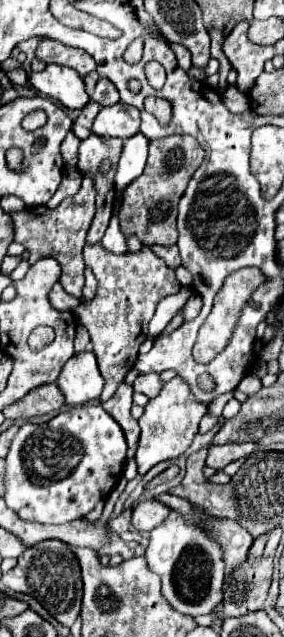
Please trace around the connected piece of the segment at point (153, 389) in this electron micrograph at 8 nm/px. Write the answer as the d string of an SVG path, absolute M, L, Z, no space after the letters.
M157 373L139 375L139 377L135 379L135 383L133 383L133 389L135 389L137 393L147 395L149 399L157 397L157 395L159 395L159 391L161 391L161 387L163 387L163 381L159 379L159 375L157 375Z

